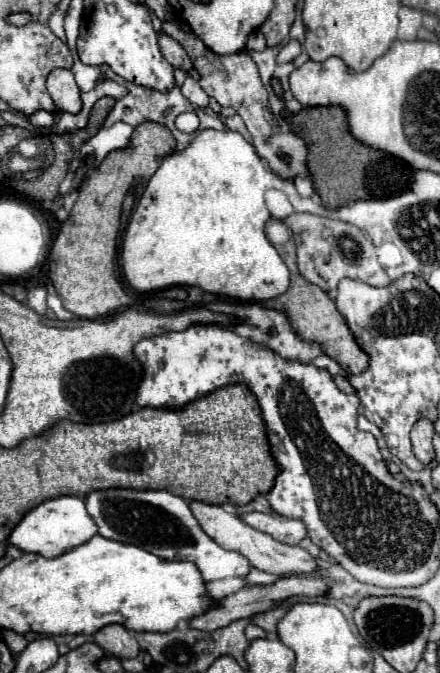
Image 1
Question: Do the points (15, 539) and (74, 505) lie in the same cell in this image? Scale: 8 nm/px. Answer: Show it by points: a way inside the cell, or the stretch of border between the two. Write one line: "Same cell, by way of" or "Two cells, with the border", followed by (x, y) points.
Same cell, by way of (23, 539), (66, 522)

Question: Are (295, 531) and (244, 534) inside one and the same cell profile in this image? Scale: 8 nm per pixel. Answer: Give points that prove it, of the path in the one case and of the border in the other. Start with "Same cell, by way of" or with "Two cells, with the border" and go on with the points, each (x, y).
Two cells, with the border (237, 515), (246, 525), (250, 525), (250, 527), (266, 533), (266, 535), (270, 535), (270, 537), (280, 541), (280, 543), (298, 545)

